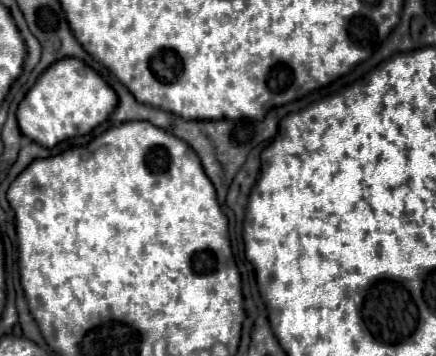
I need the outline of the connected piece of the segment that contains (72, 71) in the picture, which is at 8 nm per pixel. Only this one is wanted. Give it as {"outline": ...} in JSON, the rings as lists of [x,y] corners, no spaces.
{"outline":[[[67,57],[53,63],[41,73],[35,87],[19,103],[17,121],[23,135],[33,139],[41,147],[53,149],[65,139],[91,133],[113,113],[117,103],[117,93],[97,71],[87,67],[81,59]]]}

